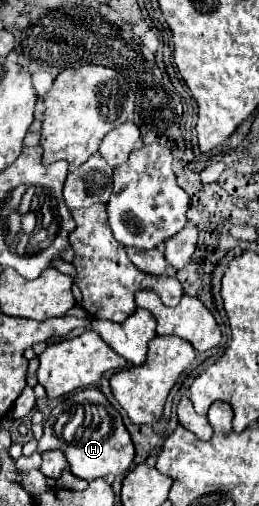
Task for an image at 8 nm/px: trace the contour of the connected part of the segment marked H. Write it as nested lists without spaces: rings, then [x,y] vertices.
[[[97,388],[75,392],[51,410],[43,422],[43,436],[39,438],[37,450],[61,450],[67,458],[69,472],[87,482],[107,474],[125,474],[133,466],[135,458],[135,448],[121,414]]]

